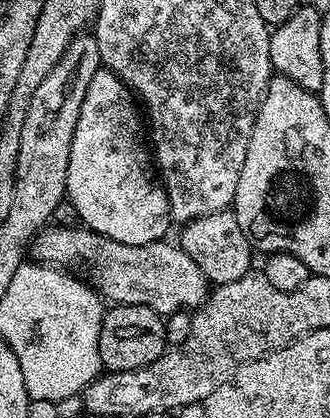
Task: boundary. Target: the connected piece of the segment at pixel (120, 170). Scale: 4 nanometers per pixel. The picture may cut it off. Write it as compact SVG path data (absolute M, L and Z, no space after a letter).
M105 69L92 77L88 93L84 93L84 105L80 105L80 117L72 137L72 153L68 157L66 199L76 207L79 220L85 226L112 241L120 241L120 245L148 245L165 240L166 230L172 227L168 197L144 134L139 104L120 76Z

